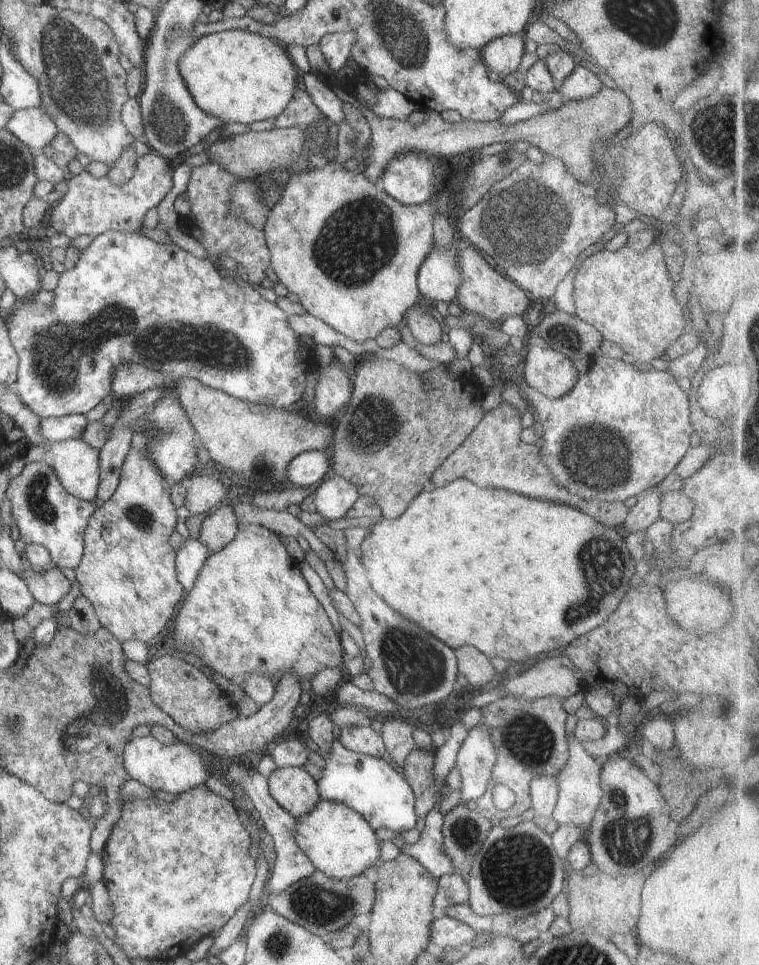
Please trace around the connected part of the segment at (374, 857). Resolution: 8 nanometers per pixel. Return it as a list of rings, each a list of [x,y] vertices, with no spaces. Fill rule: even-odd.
[[[321,799],[312,812],[296,820],[294,838],[315,869],[329,878],[348,880],[364,874],[381,858],[381,843],[375,830],[358,812],[340,802]]]

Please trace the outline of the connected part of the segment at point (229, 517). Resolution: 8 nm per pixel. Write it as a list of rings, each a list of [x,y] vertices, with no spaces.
[[[220,504],[215,512],[205,516],[198,539],[216,553],[232,542],[237,534],[239,522],[231,504]]]

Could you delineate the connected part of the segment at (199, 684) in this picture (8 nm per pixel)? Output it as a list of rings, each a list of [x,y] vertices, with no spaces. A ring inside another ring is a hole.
[[[158,651],[152,654],[146,669],[152,680],[149,688],[151,700],[166,712],[175,724],[191,732],[212,732],[220,724],[239,718],[239,711],[230,704],[230,700],[212,680],[200,671],[194,664],[188,664],[170,654]]]

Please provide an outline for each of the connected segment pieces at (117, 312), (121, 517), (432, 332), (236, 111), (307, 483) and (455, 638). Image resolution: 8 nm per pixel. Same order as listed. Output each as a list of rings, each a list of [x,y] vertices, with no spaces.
[[[110,230],[108,232],[104,232],[102,235],[96,236],[90,246],[86,248],[86,250],[82,251],[82,256],[78,262],[76,262],[76,266],[72,269],[66,269],[65,272],[60,274],[60,280],[58,282],[58,286],[54,289],[54,295],[52,298],[52,305],[46,306],[43,303],[38,302],[36,299],[29,300],[17,300],[16,308],[12,310],[12,314],[8,314],[8,318],[6,318],[6,328],[9,334],[10,342],[12,342],[12,346],[14,346],[14,350],[16,350],[16,354],[19,360],[18,373],[16,374],[17,380],[14,384],[14,391],[17,394],[18,398],[20,398],[20,402],[23,404],[23,408],[25,413],[29,411],[30,413],[37,415],[40,419],[50,418],[50,417],[64,417],[67,415],[86,415],[92,408],[98,406],[98,404],[102,403],[102,400],[110,394],[110,386],[112,386],[112,374],[114,374],[114,370],[120,366],[120,364],[126,364],[126,362],[132,362],[132,364],[136,362],[141,362],[146,365],[146,368],[150,370],[161,371],[163,374],[167,376],[172,376],[174,380],[178,381],[182,378],[190,378],[197,379],[199,382],[202,382],[204,386],[211,387],[212,389],[217,389],[222,392],[226,392],[229,396],[246,400],[250,403],[261,403],[266,404],[267,406],[274,406],[274,408],[284,409],[288,408],[288,406],[292,406],[292,404],[296,404],[296,402],[300,401],[303,398],[303,393],[305,391],[306,386],[306,368],[307,362],[306,360],[302,360],[302,354],[300,354],[300,342],[298,342],[298,336],[296,332],[288,326],[288,315],[286,315],[278,306],[276,306],[275,302],[268,302],[260,295],[260,292],[256,290],[251,283],[246,280],[244,274],[242,273],[241,267],[224,254],[218,254],[216,256],[218,258],[220,266],[228,272],[228,275],[222,275],[219,270],[216,269],[214,263],[207,256],[206,258],[196,258],[190,254],[190,252],[185,252],[180,249],[178,246],[173,244],[157,244],[154,240],[150,240],[150,238],[146,238],[142,234],[127,234],[124,232],[119,232],[116,230]]]
[[[131,447],[128,450],[120,468],[116,492],[100,508],[96,508],[88,520],[83,537],[83,558],[75,571],[80,592],[94,607],[100,625],[118,638],[120,643],[136,639],[154,645],[164,635],[164,627],[176,614],[176,606],[184,598],[184,589],[177,580],[176,552],[170,546],[170,536],[178,522],[177,509],[171,500],[173,483],[150,462],[152,458],[148,458],[146,449]]]
[[[423,304],[410,306],[404,314],[404,322],[419,344],[434,345],[441,340],[440,324],[427,312]]]
[[[231,29],[196,39],[180,58],[180,75],[194,100],[205,114],[224,123],[254,122],[278,117],[292,101],[302,75],[286,48],[272,38]]]
[[[324,451],[304,452],[288,464],[288,480],[302,488],[317,486],[326,476],[328,466]]]
[[[465,479],[454,480],[447,486],[431,491],[424,490],[408,504],[401,516],[396,519],[382,517],[369,530],[368,538],[364,538],[362,542],[363,564],[374,592],[378,592],[378,596],[404,618],[410,618],[454,651],[463,645],[472,646],[488,658],[522,662],[529,658],[541,658],[552,650],[560,650],[561,646],[566,647],[572,640],[591,632],[610,618],[610,614],[620,607],[624,594],[629,590],[631,578],[638,572],[636,562],[626,547],[624,534],[620,534],[621,529],[608,528],[578,508],[566,504],[532,500],[510,490],[483,488]]]

